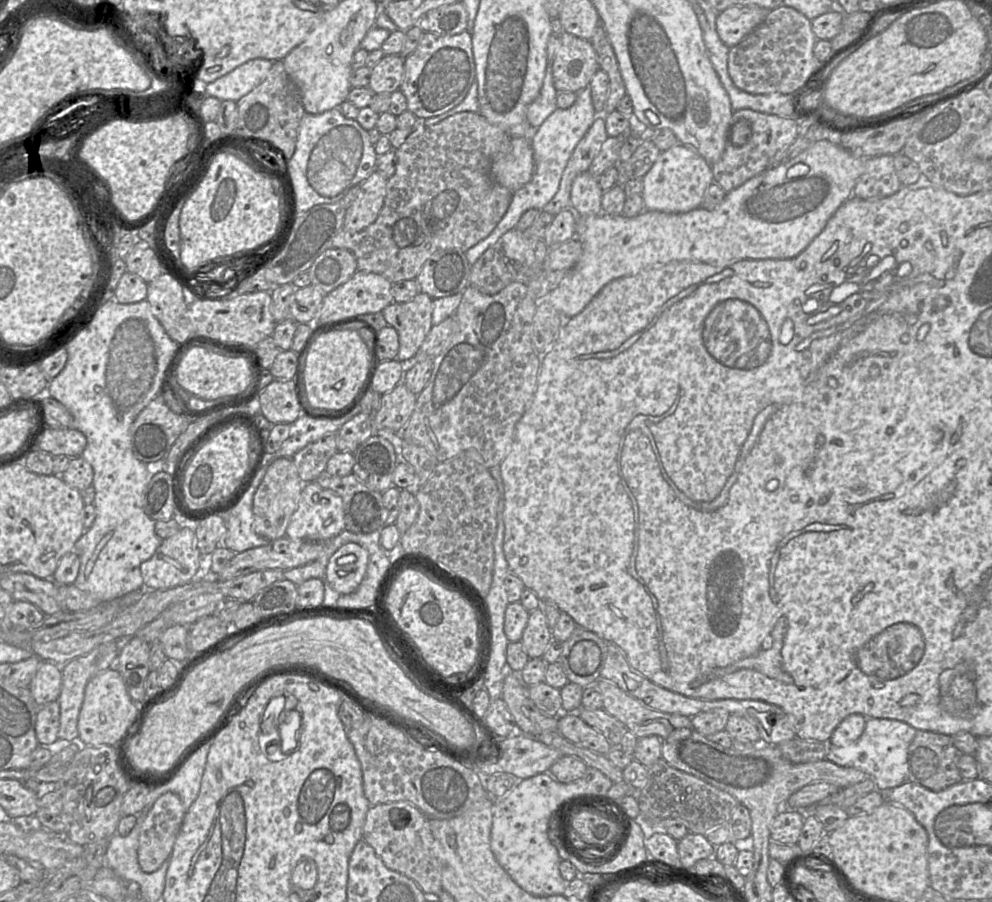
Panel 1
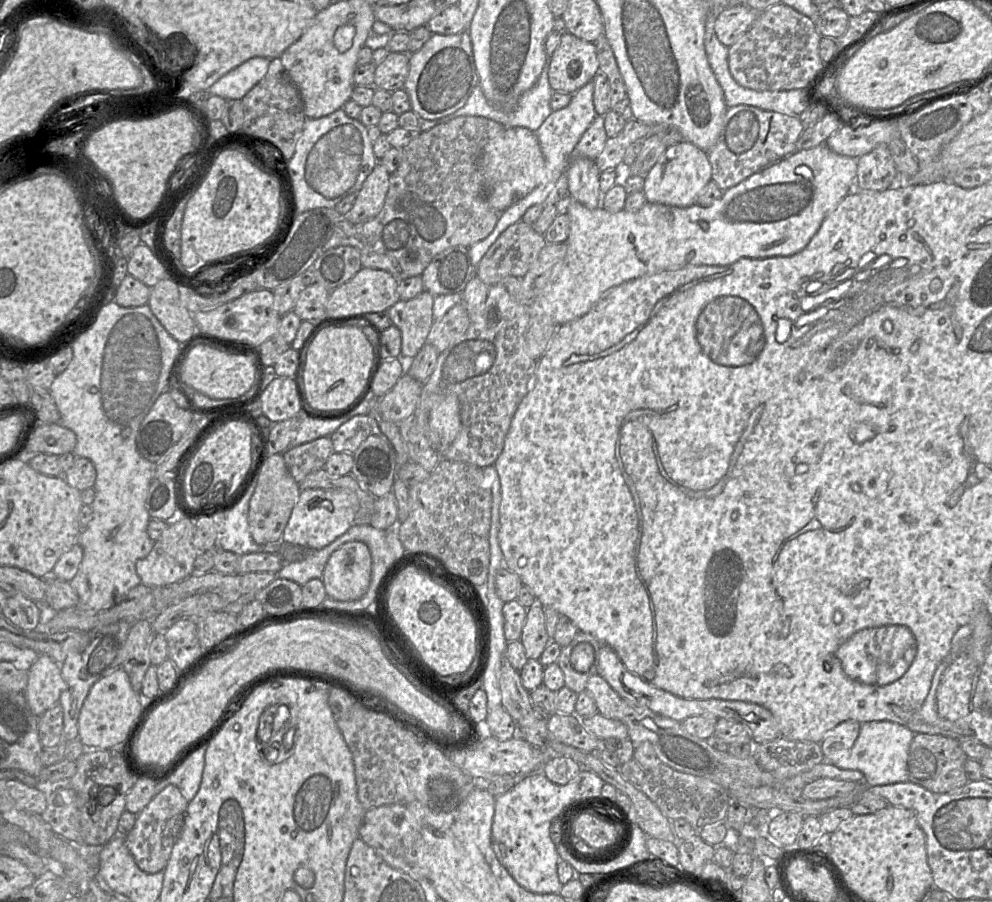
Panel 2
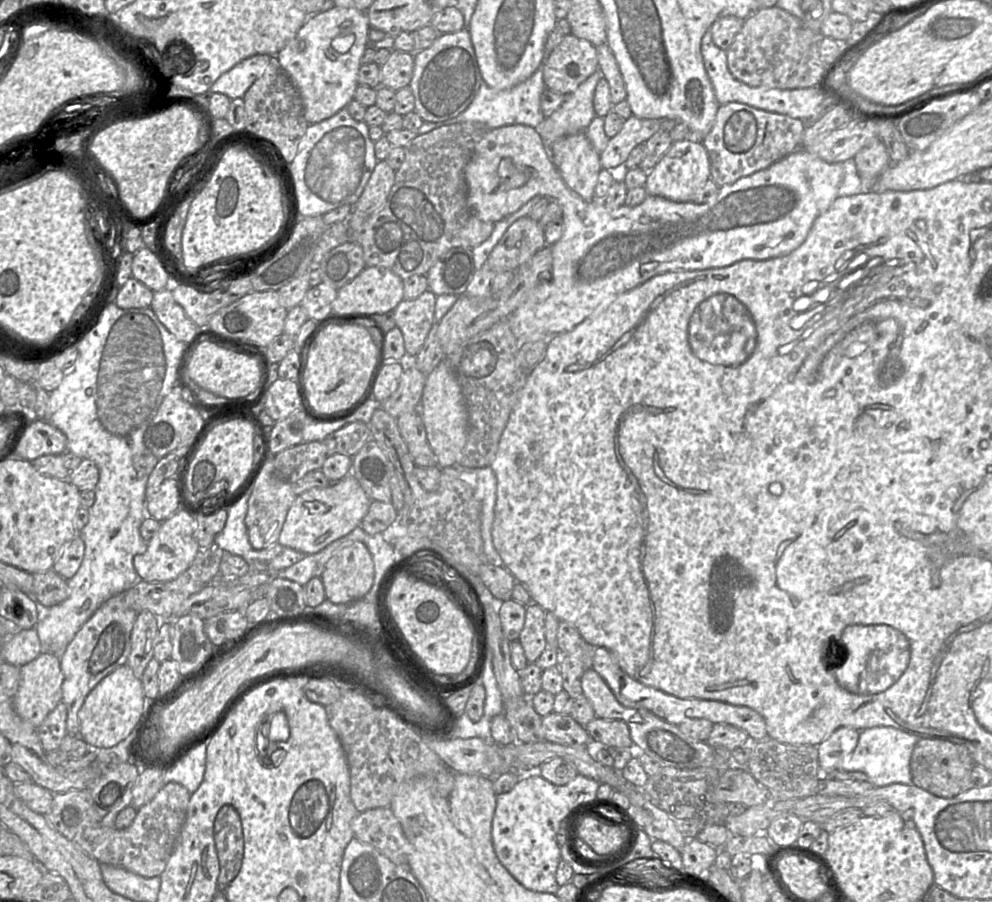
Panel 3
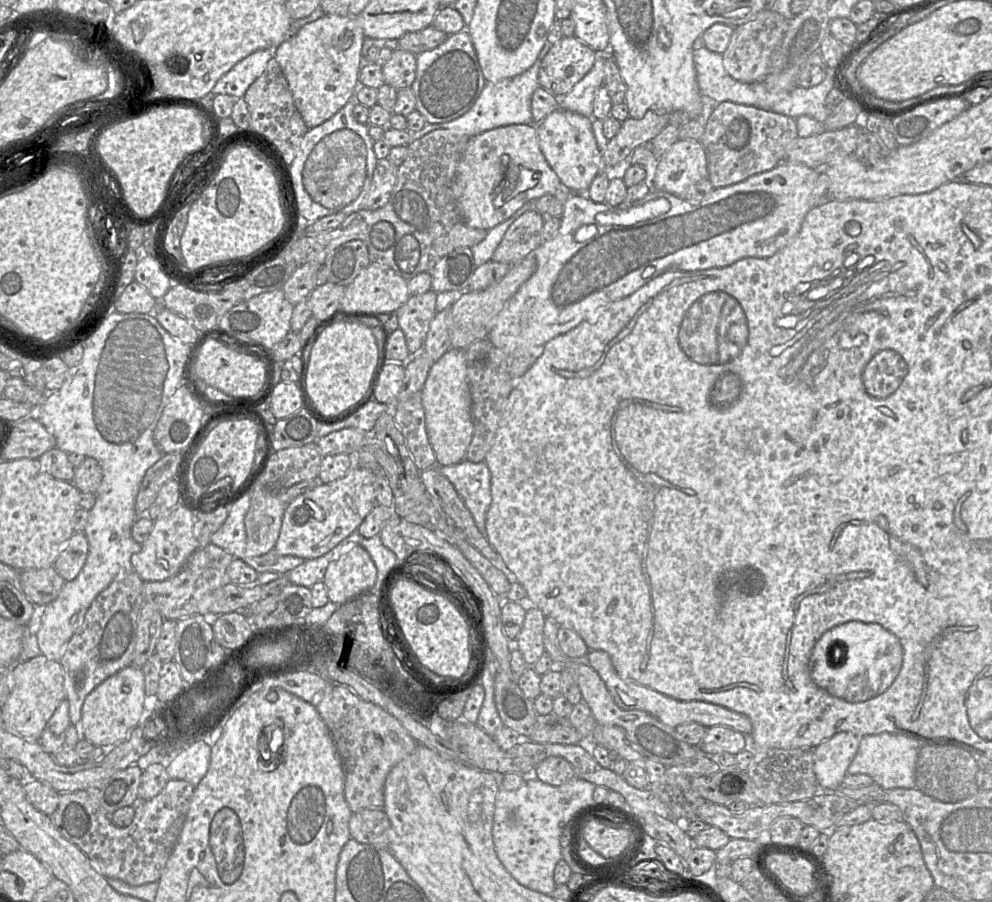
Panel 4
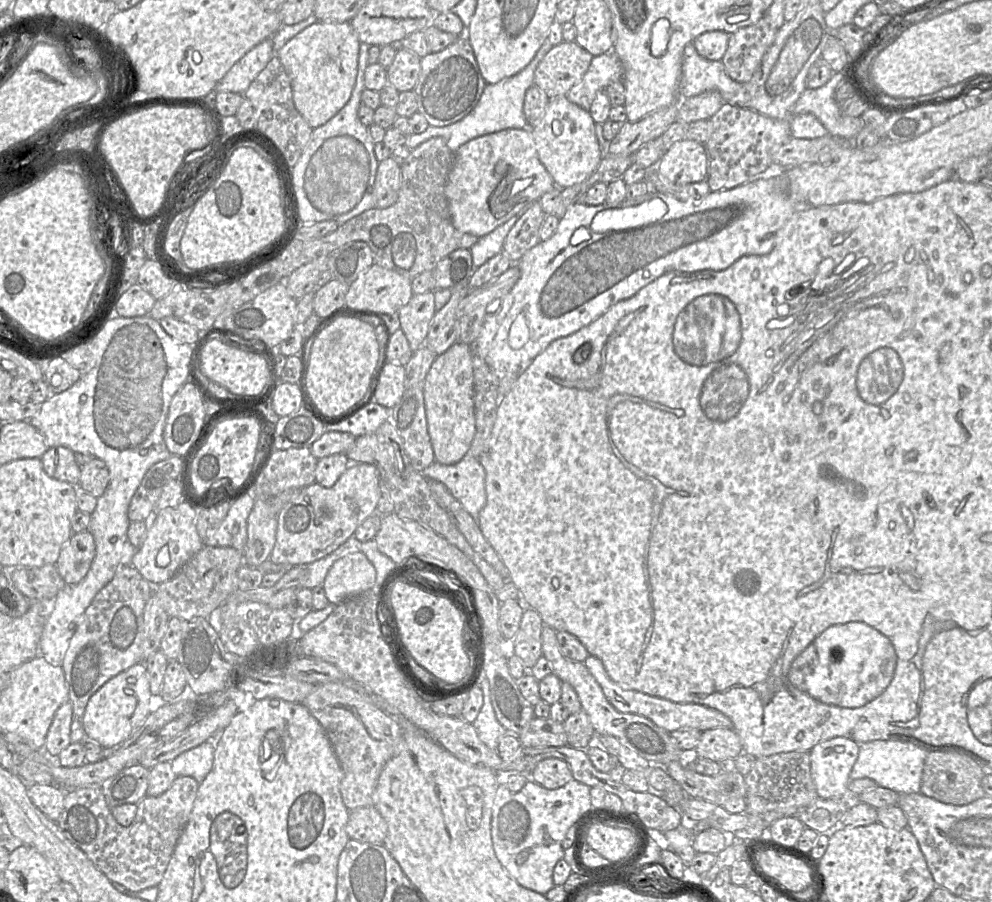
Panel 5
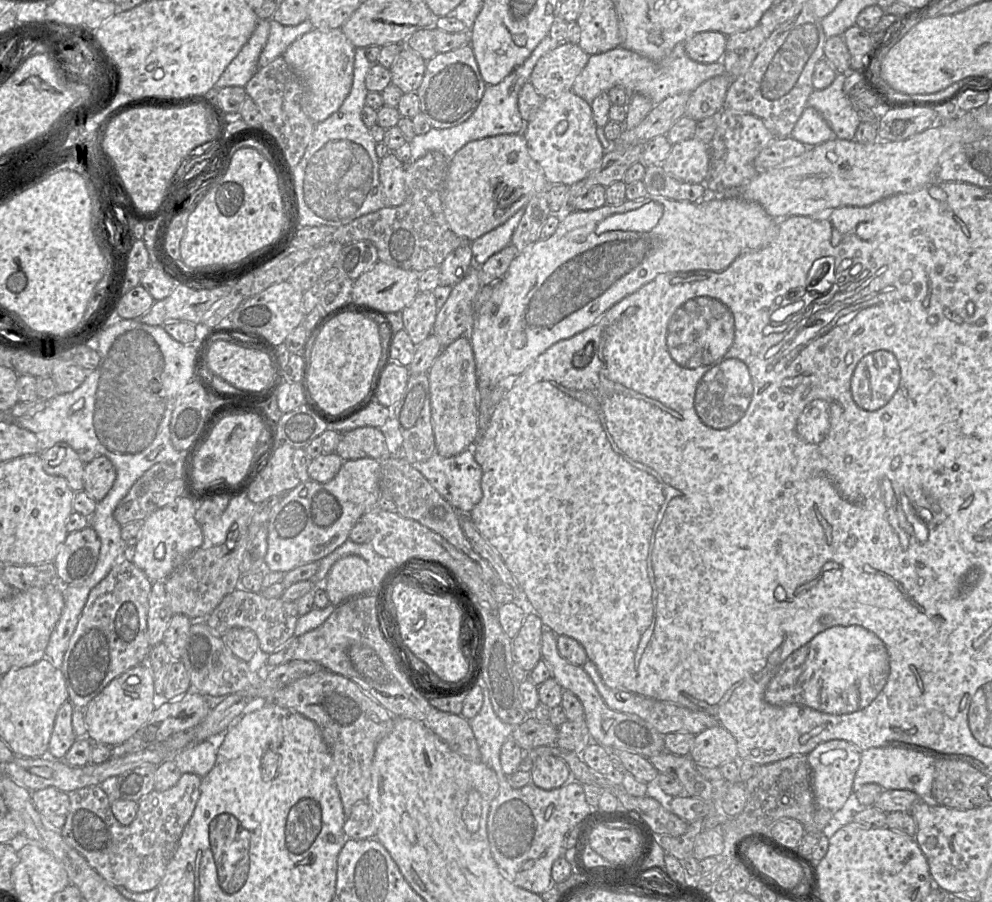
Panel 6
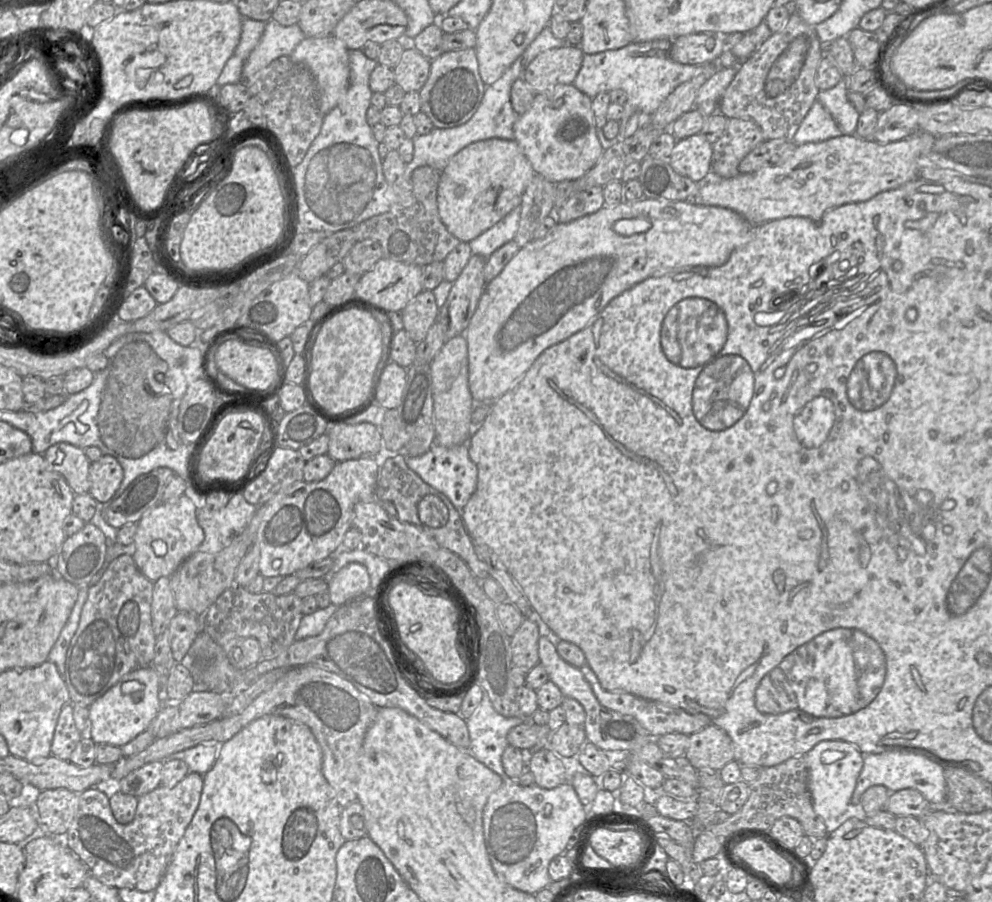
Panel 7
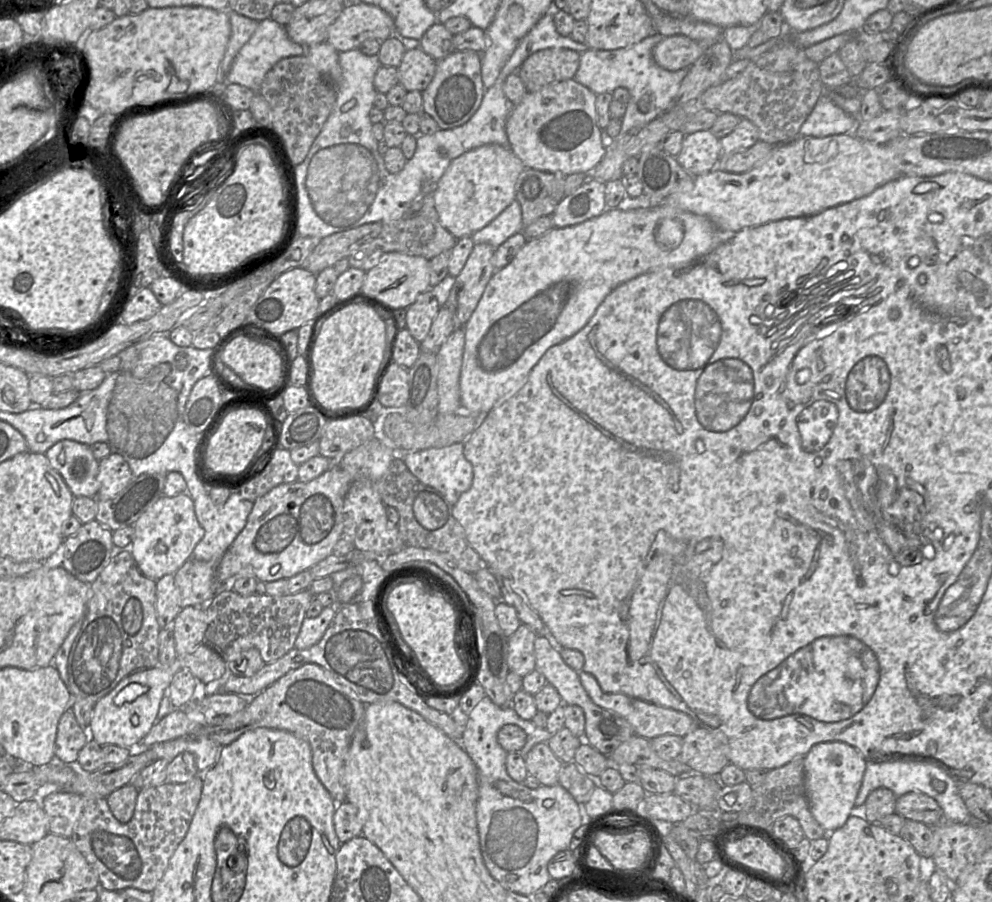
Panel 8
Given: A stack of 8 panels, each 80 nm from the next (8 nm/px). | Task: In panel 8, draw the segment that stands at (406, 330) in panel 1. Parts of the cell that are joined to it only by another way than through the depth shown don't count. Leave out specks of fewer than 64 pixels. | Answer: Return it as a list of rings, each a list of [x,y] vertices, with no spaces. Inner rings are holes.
[[[431,288],[421,293],[406,308],[406,329],[418,343],[421,343],[428,334],[439,309],[440,306]]]

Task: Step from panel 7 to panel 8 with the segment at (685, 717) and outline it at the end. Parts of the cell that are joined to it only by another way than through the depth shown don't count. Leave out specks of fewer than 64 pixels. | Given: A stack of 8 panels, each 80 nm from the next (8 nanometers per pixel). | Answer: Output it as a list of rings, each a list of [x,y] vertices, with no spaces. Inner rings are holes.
[[[584,670],[578,672],[579,679],[591,700],[598,706],[614,711],[622,716],[633,728],[634,734],[652,739],[665,734],[685,737],[699,727],[697,722],[686,713],[665,708],[650,702],[627,696],[625,694],[606,693],[599,686],[595,677]]]

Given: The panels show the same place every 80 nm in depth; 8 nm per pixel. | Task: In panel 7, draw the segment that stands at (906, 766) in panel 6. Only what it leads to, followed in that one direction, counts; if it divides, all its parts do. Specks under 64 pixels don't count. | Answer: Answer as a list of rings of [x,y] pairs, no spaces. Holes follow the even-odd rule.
[[[899,749],[897,751],[886,751],[879,754],[865,754],[863,756],[863,767],[858,776],[856,786],[851,797],[851,804],[858,809],[863,793],[875,785],[883,785],[890,793],[902,789],[915,789],[929,801],[932,808],[946,809],[946,782],[944,768],[930,757],[908,753]]]

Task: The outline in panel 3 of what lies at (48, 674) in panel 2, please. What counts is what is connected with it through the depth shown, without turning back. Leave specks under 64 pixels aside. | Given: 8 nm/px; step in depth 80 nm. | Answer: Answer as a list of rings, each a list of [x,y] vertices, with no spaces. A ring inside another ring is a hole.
[[[41,653],[31,662],[20,667],[20,683],[12,698],[15,712],[26,722],[38,728],[49,713],[62,701],[64,675],[60,666],[60,656]]]

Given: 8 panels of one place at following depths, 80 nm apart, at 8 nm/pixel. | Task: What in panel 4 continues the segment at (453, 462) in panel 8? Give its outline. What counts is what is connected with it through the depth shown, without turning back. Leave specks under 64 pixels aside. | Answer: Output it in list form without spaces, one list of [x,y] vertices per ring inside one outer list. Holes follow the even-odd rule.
[[[463,460],[455,465],[438,467],[453,485],[472,514],[479,531],[486,536],[486,513],[491,503],[491,474],[487,464]]]

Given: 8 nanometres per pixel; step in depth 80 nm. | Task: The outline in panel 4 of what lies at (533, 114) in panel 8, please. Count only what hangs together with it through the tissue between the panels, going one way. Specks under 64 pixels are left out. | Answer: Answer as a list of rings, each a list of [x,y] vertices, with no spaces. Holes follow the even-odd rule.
[[[557,108],[537,125],[540,149],[561,182],[572,192],[586,194],[594,178],[603,171],[602,152],[592,131],[592,118]]]

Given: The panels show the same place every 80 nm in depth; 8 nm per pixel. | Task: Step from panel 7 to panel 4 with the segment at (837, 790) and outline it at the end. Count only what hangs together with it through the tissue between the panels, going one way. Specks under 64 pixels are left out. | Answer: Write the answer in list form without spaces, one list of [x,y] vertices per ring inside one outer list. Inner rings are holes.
[[[839,732],[813,749],[814,773],[821,791],[834,792],[841,786],[860,738],[849,732]]]

